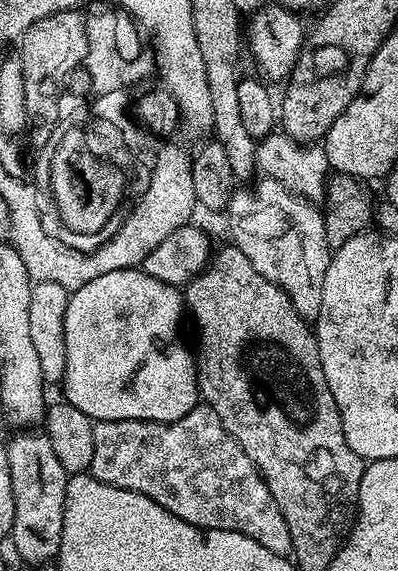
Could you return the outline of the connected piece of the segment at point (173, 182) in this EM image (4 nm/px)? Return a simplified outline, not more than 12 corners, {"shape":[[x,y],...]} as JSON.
{"shape":[[153,162],[143,199],[114,240],[118,270],[142,261],[196,211],[190,163]]}

